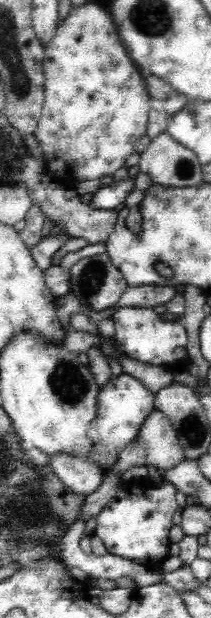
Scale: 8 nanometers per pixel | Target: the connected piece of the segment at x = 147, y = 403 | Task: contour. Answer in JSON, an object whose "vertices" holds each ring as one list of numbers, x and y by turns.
{"vertices":[[126,373,112,376,105,385,100,386,97,397,97,416,93,434,95,444,104,449,104,453,121,453,135,437,146,417,156,409,154,400,156,396,148,391,141,381]]}

